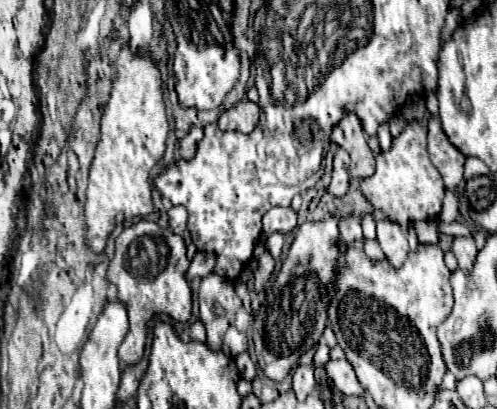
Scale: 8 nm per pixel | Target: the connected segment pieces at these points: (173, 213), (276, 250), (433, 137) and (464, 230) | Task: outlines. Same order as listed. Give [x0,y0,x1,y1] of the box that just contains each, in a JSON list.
[[168,207,188,233],[266,233,284,259],[428,117,466,191],[440,221,471,237]]

